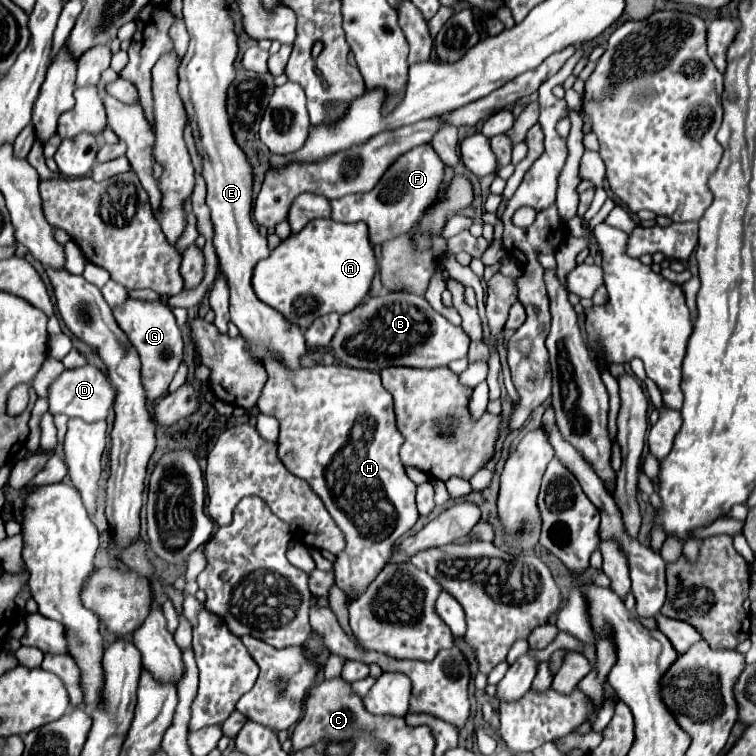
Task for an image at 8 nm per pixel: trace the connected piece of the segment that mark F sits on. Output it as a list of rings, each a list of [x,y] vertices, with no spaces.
[[[420,144],[392,162],[388,172],[378,180],[372,192],[350,194],[332,200],[332,220],[341,223],[366,222],[372,244],[384,244],[386,240],[410,232],[420,216],[438,200],[440,186],[444,182],[444,164],[430,144]]]

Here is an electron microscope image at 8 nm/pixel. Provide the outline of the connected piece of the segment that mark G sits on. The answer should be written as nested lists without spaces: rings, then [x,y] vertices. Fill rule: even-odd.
[[[128,298],[122,306],[116,306],[112,312],[114,312],[118,326],[126,332],[128,340],[134,344],[134,348],[140,354],[142,384],[146,388],[148,402],[162,398],[168,392],[168,384],[172,382],[172,378],[182,362],[182,348],[184,348],[182,332],[176,324],[172,310],[168,312],[168,306],[164,306],[160,300],[146,302],[146,300]]]

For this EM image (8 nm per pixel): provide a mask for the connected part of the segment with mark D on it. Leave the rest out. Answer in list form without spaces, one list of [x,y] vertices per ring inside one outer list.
[[[82,366],[74,370],[64,370],[52,384],[50,384],[50,412],[52,414],[66,414],[70,418],[82,418],[84,422],[96,422],[106,420],[110,406],[114,404],[116,388],[106,378],[104,372],[100,372],[96,366]]]

